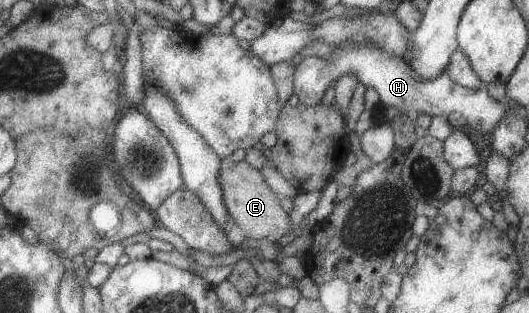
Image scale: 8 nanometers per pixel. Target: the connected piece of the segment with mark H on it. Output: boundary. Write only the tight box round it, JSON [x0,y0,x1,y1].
[292,45,510,134]

